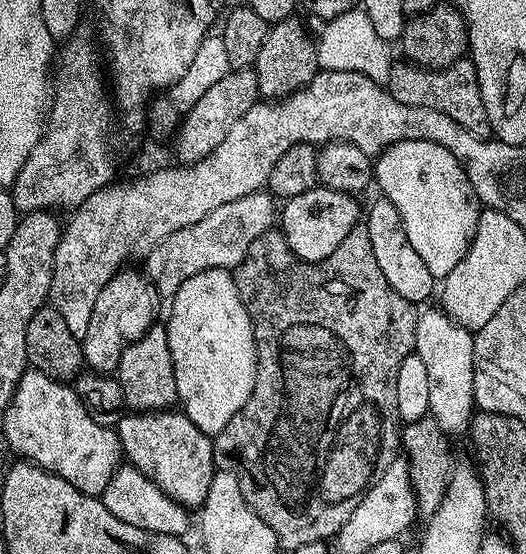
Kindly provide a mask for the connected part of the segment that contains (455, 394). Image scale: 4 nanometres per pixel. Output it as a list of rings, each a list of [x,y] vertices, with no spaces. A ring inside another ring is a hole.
[[[441,309],[423,311],[419,320],[414,320],[414,354],[421,357],[429,376],[429,415],[435,424],[447,434],[455,437],[468,430],[476,414],[473,373],[475,372],[475,337],[461,325],[454,323]]]

